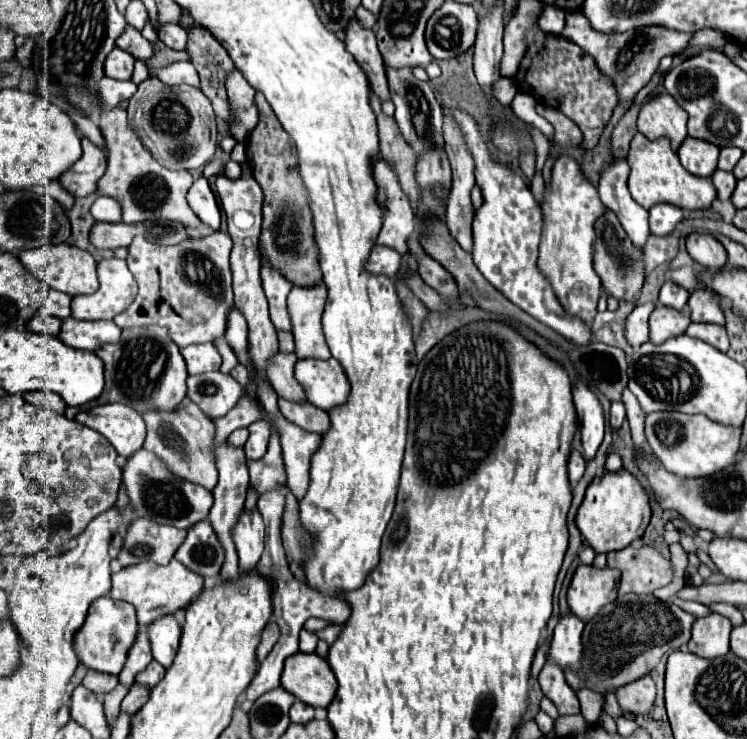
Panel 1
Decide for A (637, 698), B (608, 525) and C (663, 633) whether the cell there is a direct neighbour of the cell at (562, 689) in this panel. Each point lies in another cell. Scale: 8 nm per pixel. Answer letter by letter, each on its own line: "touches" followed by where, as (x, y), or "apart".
A: apart
B: apart
C: touches (567, 682)

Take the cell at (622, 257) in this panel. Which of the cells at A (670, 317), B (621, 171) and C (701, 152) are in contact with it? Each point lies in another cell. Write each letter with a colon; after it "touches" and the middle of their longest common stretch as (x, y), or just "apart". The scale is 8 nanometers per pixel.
A: apart
B: touches (623, 229)
C: apart

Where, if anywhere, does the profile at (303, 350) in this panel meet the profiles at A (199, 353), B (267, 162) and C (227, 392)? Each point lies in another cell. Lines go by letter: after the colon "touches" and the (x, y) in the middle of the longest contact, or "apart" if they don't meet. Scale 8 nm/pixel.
A: apart
B: touches (307, 287)
C: apart

